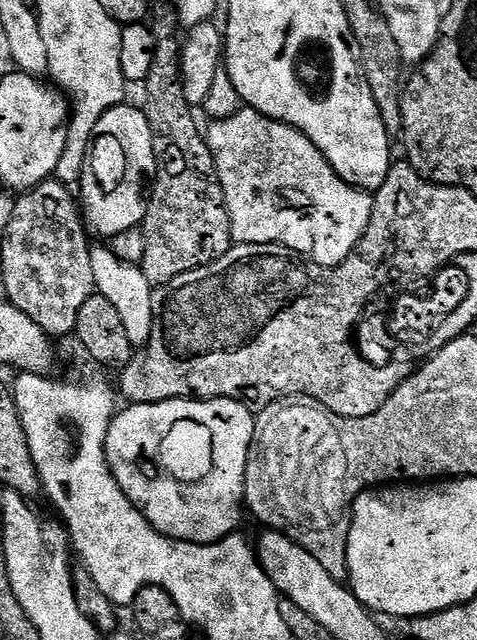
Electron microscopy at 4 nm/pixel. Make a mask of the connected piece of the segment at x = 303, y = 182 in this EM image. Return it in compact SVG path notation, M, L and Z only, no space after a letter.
M240 108L228 119L212 121L209 126L205 137L223 189L223 202L229 212L232 243L276 242L292 250L300 259L308 258L308 263L324 268L339 266L349 257L365 228L369 228L372 195L368 191L358 190L341 180L322 152L300 130L274 122L253 109Z

